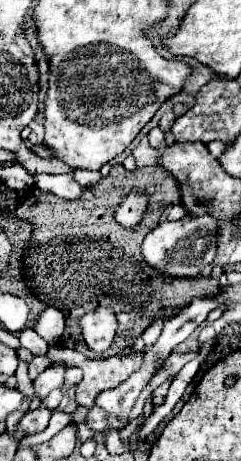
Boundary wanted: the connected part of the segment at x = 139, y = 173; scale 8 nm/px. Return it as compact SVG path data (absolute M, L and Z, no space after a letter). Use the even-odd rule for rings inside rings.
M118 164L112 166L110 174L102 178L100 184L86 188L86 194L78 200L64 200L40 188L30 188L30 200L18 204L16 216L34 224L32 240L24 252L24 268L36 270L38 286L30 288L42 302L66 314L68 340L80 340L80 318L86 312L108 306L118 318L118 346L128 348L152 322L172 318L194 298L220 294L222 286L212 278L198 276L192 280L170 280L168 276L152 272L152 268L144 264L140 244L144 236L158 226L160 218L152 212L152 200L170 200L170 204L180 202L180 186L174 176L162 166L136 168L134 172L128 172ZM132 192L148 196L150 208L138 228L124 228L114 220L114 214L122 200Z

